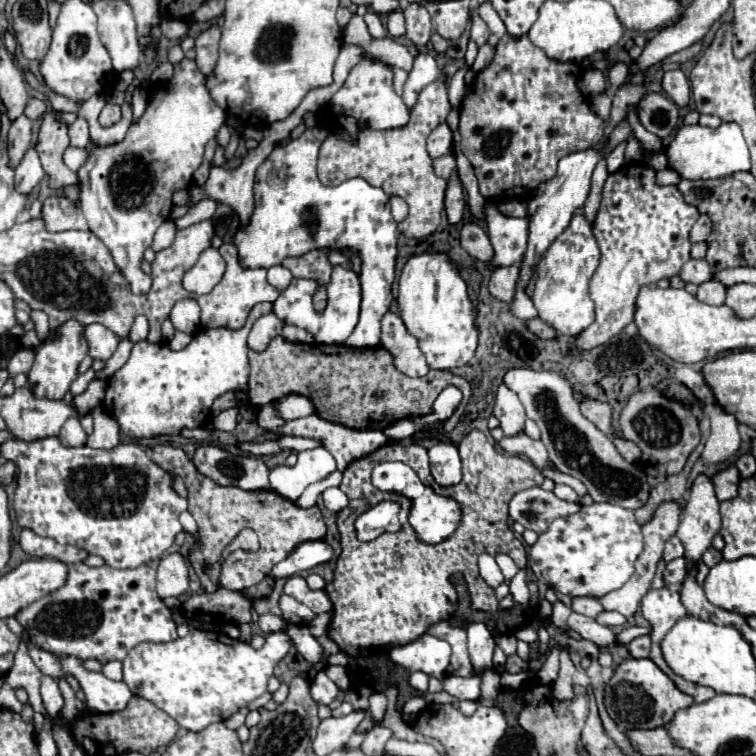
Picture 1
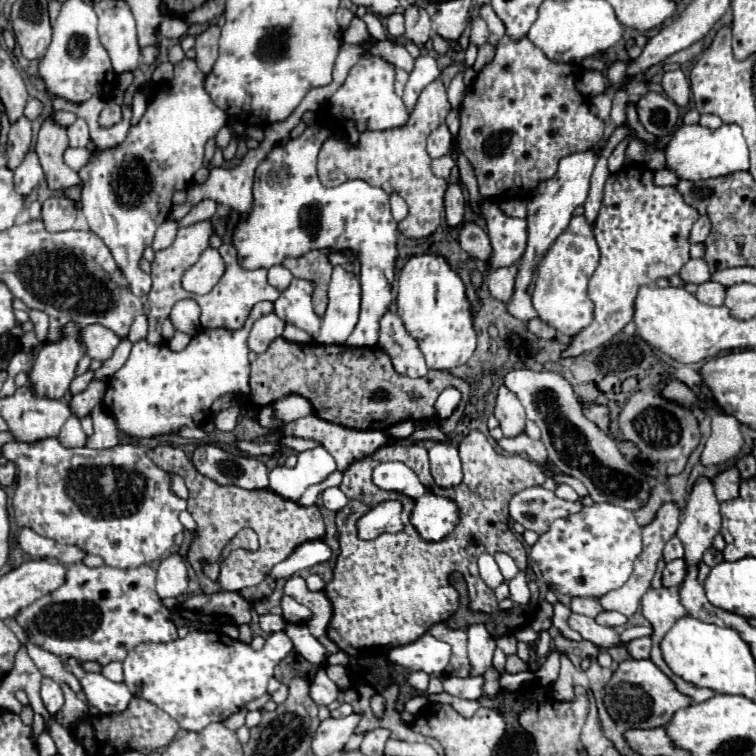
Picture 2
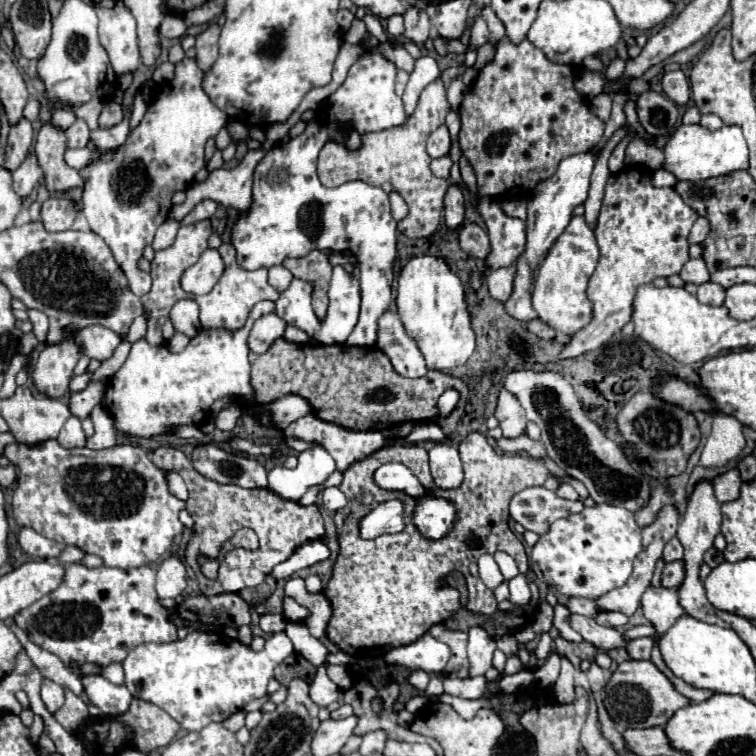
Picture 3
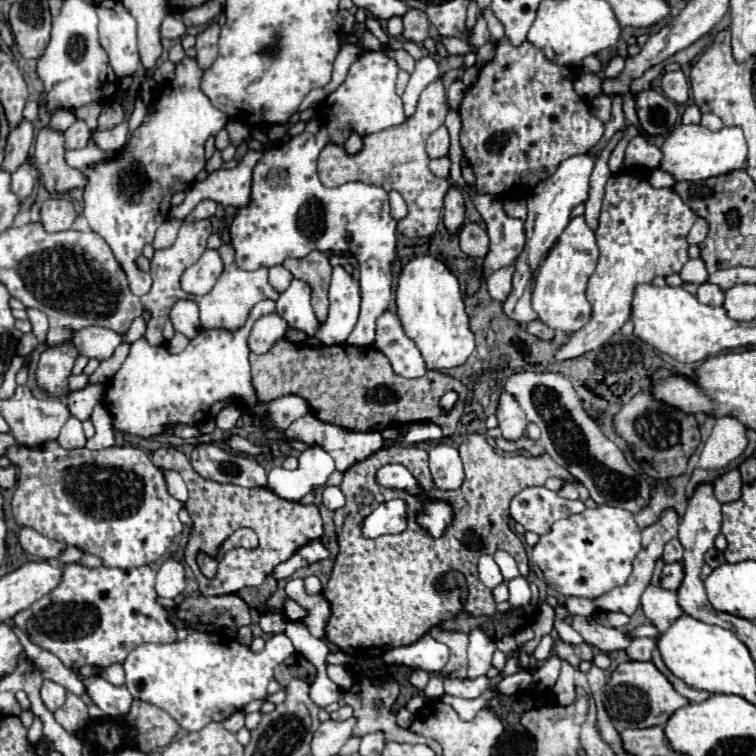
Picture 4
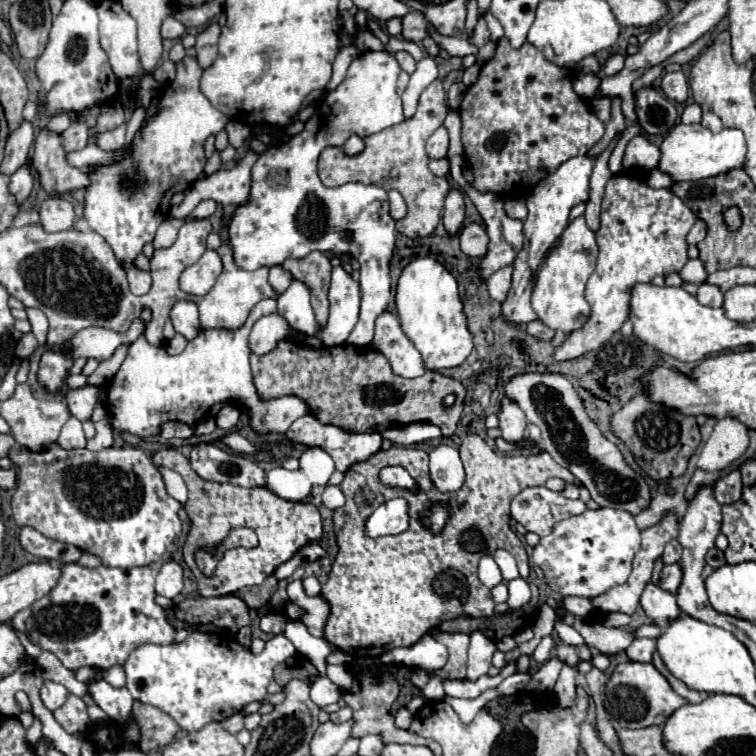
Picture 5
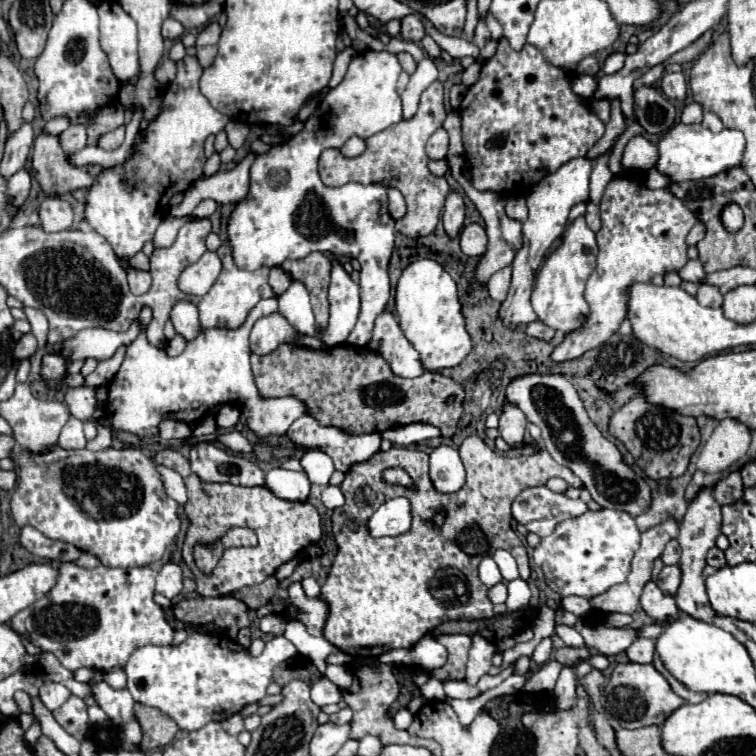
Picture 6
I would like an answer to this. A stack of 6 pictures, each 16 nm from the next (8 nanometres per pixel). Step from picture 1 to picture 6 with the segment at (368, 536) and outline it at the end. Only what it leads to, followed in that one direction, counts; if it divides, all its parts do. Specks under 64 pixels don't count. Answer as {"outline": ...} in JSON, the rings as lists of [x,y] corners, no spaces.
{"outline":[[[392,498],[384,502],[368,522],[372,536],[400,536],[412,526],[412,506],[408,498]]]}

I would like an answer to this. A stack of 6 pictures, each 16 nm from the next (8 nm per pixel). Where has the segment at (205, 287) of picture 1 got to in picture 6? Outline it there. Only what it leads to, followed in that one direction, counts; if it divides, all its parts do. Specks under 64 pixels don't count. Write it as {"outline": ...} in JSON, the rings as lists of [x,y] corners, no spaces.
{"outline":[[[204,252],[204,256],[190,264],[178,278],[178,288],[186,294],[204,296],[212,284],[216,282],[218,274],[222,270],[222,262],[216,252]]]}

